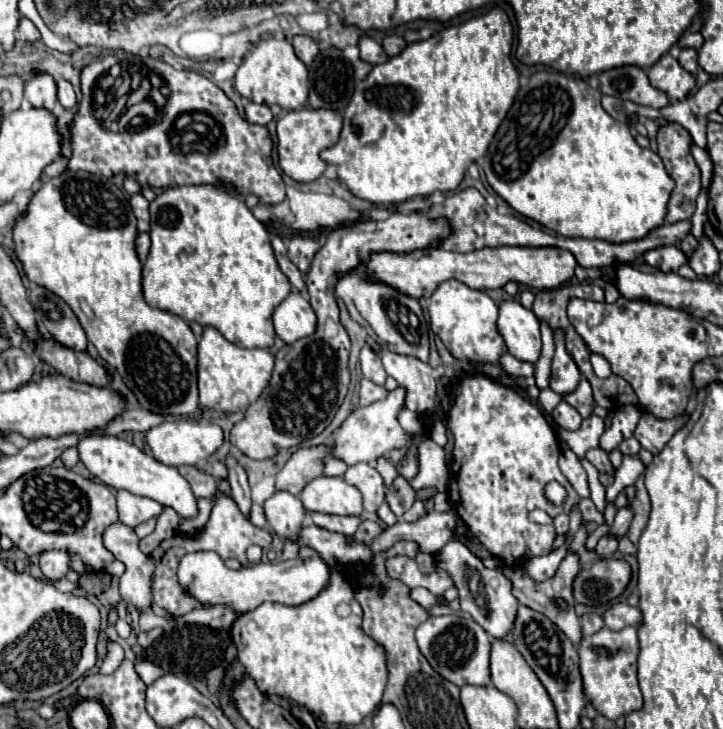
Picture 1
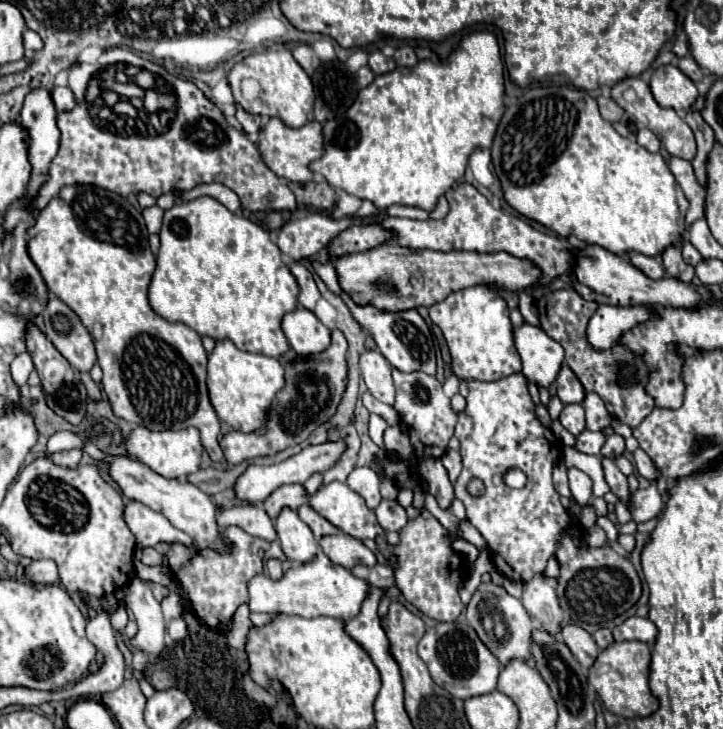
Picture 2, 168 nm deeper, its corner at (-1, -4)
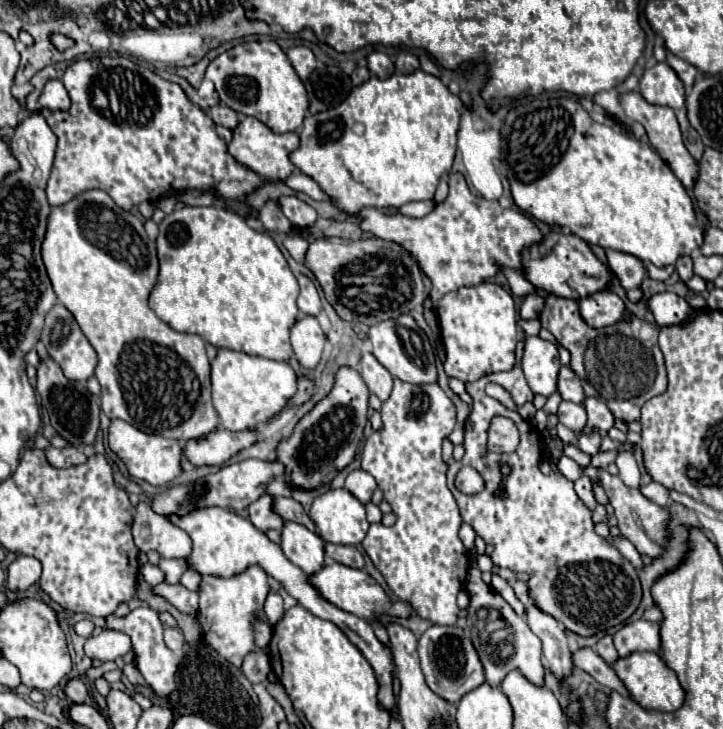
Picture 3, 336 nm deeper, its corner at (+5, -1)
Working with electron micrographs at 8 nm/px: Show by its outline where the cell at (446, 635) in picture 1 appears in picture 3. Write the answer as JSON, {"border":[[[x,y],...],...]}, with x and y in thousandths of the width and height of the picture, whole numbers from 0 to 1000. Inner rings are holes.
{"border":[[[595,859],[578,878],[578,897],[589,938],[622,966],[631,966],[645,949],[669,938],[669,916],[653,886],[653,878],[631,859]]]}

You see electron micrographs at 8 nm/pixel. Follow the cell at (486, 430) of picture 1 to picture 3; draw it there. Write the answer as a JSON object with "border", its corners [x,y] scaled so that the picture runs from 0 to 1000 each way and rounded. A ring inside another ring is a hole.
{"border":[[[716,502],[647,527],[656,554],[645,579],[645,623],[620,642],[620,669],[633,686],[642,716],[650,719],[672,746],[683,746],[678,765],[686,776],[708,785],[728,785],[733,790],[733,820],[750,840],[777,853],[783,864],[791,864],[799,872],[822,872],[827,867],[838,867],[841,861],[860,859],[880,840],[888,823],[880,779],[863,763],[858,765],[855,752],[844,746],[841,738],[824,733],[819,700],[811,697],[797,680],[794,664],[777,653],[770,639],[763,638],[761,650],[747,647],[750,601],[744,590],[716,565],[703,562],[689,549],[678,546],[669,538],[675,524],[697,529],[716,557],[739,546],[725,510]],[[686,568],[708,573],[719,590],[719,609],[708,623],[683,623],[672,615],[675,584]],[[694,636],[705,639],[705,650],[700,656],[692,647]],[[639,639],[653,639],[661,645],[669,658],[667,675],[639,678],[628,667],[628,656]],[[694,658],[700,658],[700,672],[705,678],[703,683],[683,680]]]}

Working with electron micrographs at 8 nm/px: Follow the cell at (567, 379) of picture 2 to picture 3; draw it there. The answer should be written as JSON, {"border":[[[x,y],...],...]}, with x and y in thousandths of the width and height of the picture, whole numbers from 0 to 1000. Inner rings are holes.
{"border":[[[777,502],[777,505],[775,505],[775,516],[772,516],[772,538],[777,540],[780,549],[797,551],[797,554],[805,554],[808,546],[811,546],[808,538],[805,538],[802,521],[797,519],[797,513],[794,513],[786,502]]]}

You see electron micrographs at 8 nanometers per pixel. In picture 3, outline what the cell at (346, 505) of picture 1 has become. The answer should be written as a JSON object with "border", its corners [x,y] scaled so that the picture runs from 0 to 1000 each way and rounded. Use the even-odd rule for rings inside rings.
{"border":[[[454,672],[440,680],[429,697],[429,711],[440,733],[459,746],[495,749],[509,730],[503,691],[481,672]]]}

